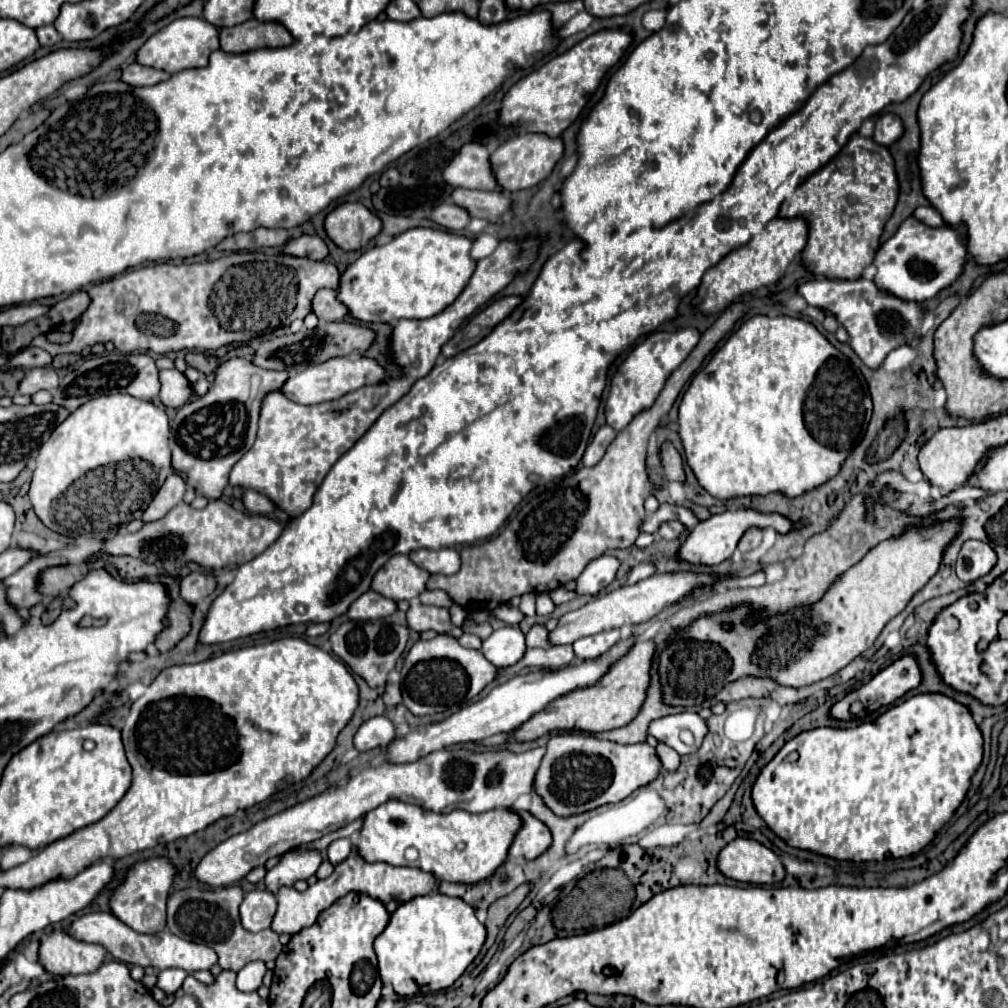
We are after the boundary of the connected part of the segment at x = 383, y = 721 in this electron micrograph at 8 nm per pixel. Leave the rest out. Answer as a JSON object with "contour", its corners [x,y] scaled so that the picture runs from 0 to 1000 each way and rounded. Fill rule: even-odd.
{"contour":[[[370,711],[362,715],[352,729],[354,745],[368,745],[374,741],[384,741],[392,733],[392,721],[384,711]]]}

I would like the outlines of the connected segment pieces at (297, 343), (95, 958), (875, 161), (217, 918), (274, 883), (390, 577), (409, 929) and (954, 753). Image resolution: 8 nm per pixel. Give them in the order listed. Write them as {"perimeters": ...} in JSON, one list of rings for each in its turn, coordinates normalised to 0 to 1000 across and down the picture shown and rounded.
{"perimeters":[[[[318,318],[311,328],[299,326],[297,330],[289,332],[279,332],[267,338],[261,338],[259,344],[253,350],[251,360],[263,366],[275,366],[275,368],[301,368],[309,360],[320,360],[330,354],[340,354],[340,352],[360,352],[372,338],[372,328],[366,326],[364,322],[356,320],[346,320],[346,318],[332,318],[324,320]]],[[[53,924],[41,934],[39,955],[55,969],[92,965],[102,953],[104,941],[100,938],[76,934],[64,924]]],[[[848,132],[828,158],[779,197],[773,215],[801,217],[803,237],[797,261],[803,269],[822,277],[850,277],[854,267],[868,255],[876,223],[890,201],[890,191],[892,184],[882,148]]],[[[233,878],[219,880],[219,882],[180,882],[174,884],[166,894],[166,920],[172,928],[201,936],[205,939],[211,939],[217,947],[217,957],[221,961],[237,963],[241,957],[249,953],[269,953],[275,951],[279,945],[277,928],[271,922],[261,922],[257,926],[243,924],[237,914],[237,896],[241,892],[241,884]]],[[[303,844],[303,846],[283,846],[279,854],[265,864],[263,878],[269,886],[277,886],[279,880],[291,880],[297,872],[307,872],[314,866],[318,858],[316,844]]],[[[390,551],[370,572],[368,584],[390,596],[408,596],[422,586],[426,568],[414,563],[404,551]]],[[[438,886],[410,890],[394,900],[386,918],[370,936],[378,973],[388,977],[392,985],[400,989],[443,981],[475,947],[481,928],[481,918],[473,914],[469,900],[459,892],[449,892]]],[[[906,689],[866,717],[846,723],[797,725],[759,759],[747,779],[747,799],[781,838],[834,854],[902,850],[920,840],[959,791],[963,771],[975,755],[975,729],[963,705],[934,689]]]]}

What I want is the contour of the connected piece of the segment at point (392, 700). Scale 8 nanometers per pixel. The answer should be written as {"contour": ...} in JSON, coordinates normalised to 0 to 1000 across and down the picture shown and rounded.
{"contour":[[[384,678],[382,688],[380,688],[380,695],[382,695],[384,701],[396,699],[396,697],[398,697],[398,686],[396,686],[396,680],[392,680],[392,678]]]}

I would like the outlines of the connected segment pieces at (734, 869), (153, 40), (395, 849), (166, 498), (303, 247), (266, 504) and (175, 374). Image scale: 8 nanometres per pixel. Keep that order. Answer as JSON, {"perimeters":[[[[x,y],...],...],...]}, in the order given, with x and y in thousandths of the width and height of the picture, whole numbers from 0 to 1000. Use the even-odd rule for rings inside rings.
{"perimeters":[[[[727,832],[713,846],[711,860],[719,870],[747,878],[767,878],[779,872],[773,850],[749,832]]],[[[182,17],[158,29],[150,35],[136,51],[136,63],[152,68],[160,68],[166,72],[176,72],[189,66],[203,66],[207,55],[217,49],[217,31],[213,25],[203,21],[201,17]]],[[[386,795],[364,807],[354,840],[356,848],[366,856],[380,854],[392,860],[414,860],[438,874],[471,878],[485,874],[501,856],[505,840],[517,818],[519,813],[507,803],[487,803],[481,807],[453,803],[447,807],[430,807],[416,799]],[[404,840],[412,840],[416,844],[414,854],[406,856],[402,852]]],[[[176,469],[168,471],[162,483],[158,485],[158,489],[152,493],[148,503],[144,505],[140,517],[148,519],[148,517],[162,515],[182,495],[182,491],[184,491],[184,477]]],[[[299,233],[297,237],[289,237],[279,245],[279,251],[291,255],[307,255],[313,259],[320,259],[326,255],[326,247],[316,233]]],[[[245,485],[243,491],[241,491],[241,499],[243,499],[243,503],[245,503],[247,507],[259,509],[259,511],[269,511],[271,505],[273,505],[271,497],[269,497],[265,491],[259,491],[259,489],[247,487],[247,485]]],[[[166,366],[166,368],[160,368],[160,398],[162,402],[166,404],[182,404],[188,396],[189,396],[189,380],[186,378],[186,374],[176,368],[176,366]]]]}

